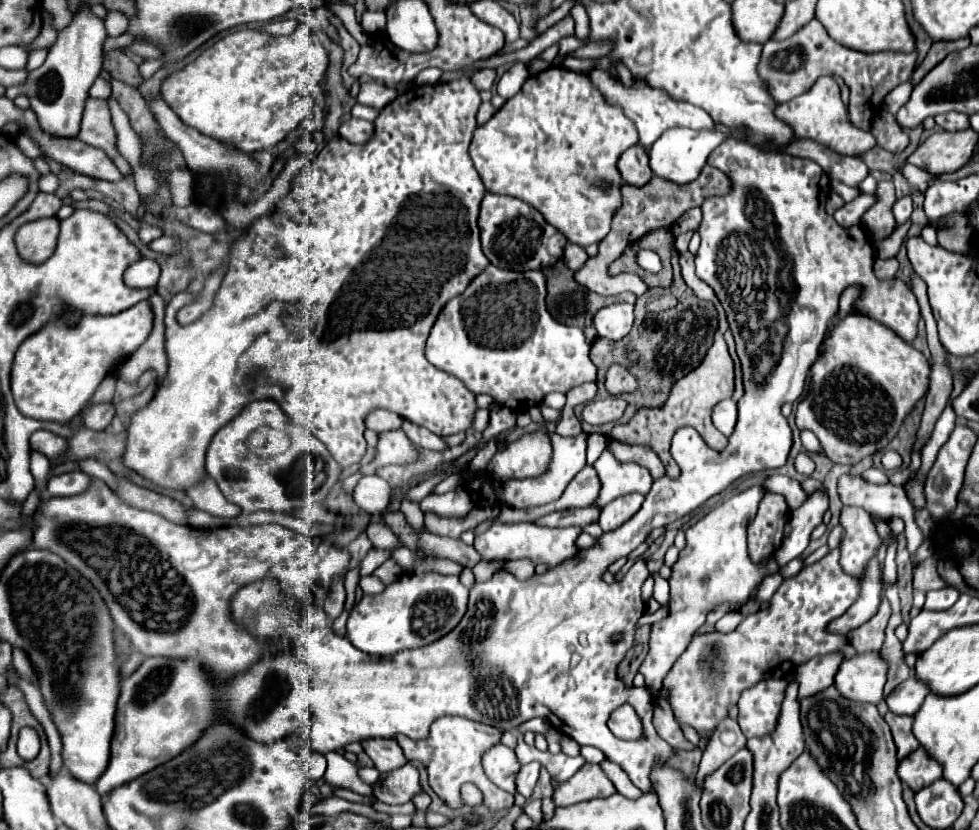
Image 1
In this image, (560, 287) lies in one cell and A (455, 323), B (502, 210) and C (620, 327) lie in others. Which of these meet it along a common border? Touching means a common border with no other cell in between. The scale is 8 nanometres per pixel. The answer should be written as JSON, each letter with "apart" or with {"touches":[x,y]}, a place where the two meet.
{"A":{"touches":[554,317]},"B":{"touches":[551,264]},"C":{"touches":[595,315]}}

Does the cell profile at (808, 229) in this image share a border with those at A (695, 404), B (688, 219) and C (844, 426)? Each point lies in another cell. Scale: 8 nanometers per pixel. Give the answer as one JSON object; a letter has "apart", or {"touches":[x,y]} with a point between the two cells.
{"A":{"touches":[701,439]},"B":{"touches":[700,218]},"C":{"touches":[881,325]}}

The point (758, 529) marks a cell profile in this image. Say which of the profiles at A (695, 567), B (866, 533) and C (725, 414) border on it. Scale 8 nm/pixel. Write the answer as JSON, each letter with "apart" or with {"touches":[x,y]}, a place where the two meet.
{"A":{"touches":[746,535]},"B":"apart","C":"apart"}

